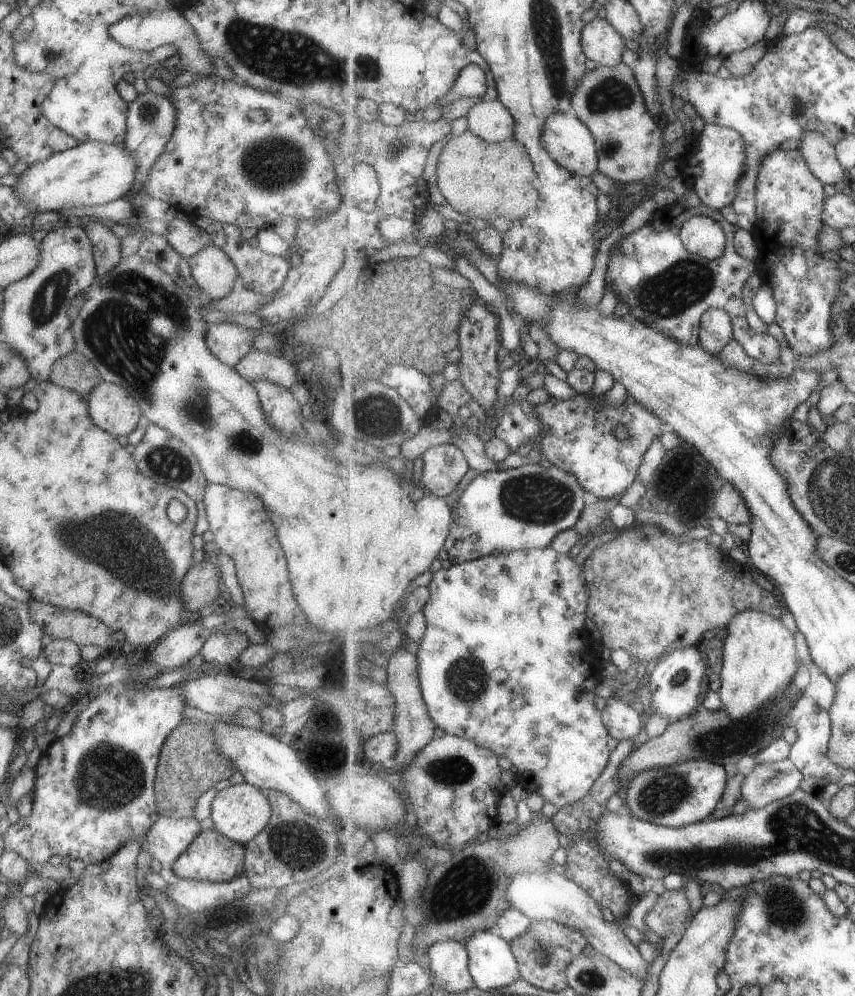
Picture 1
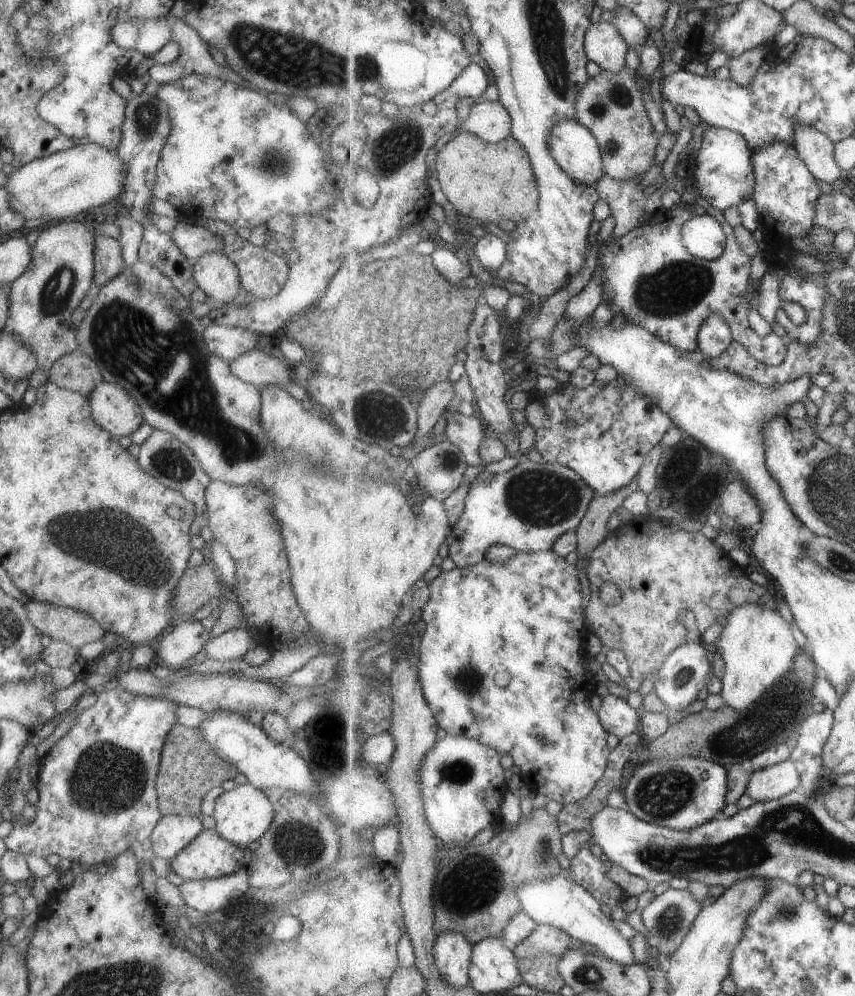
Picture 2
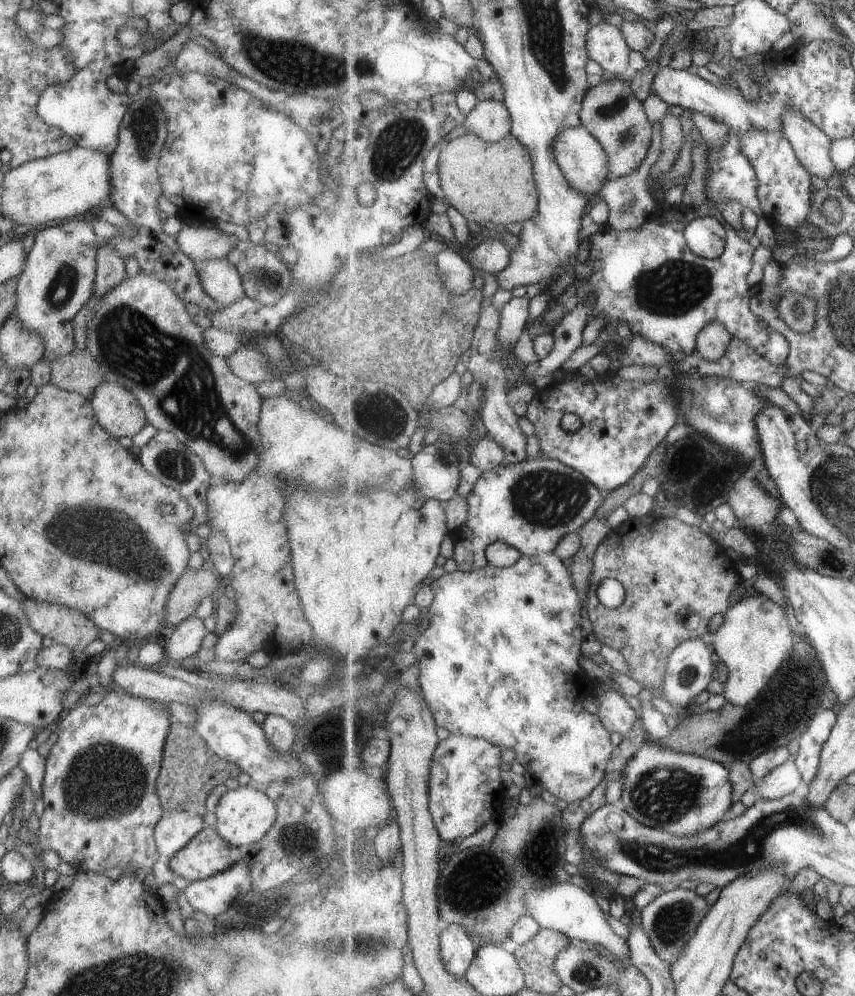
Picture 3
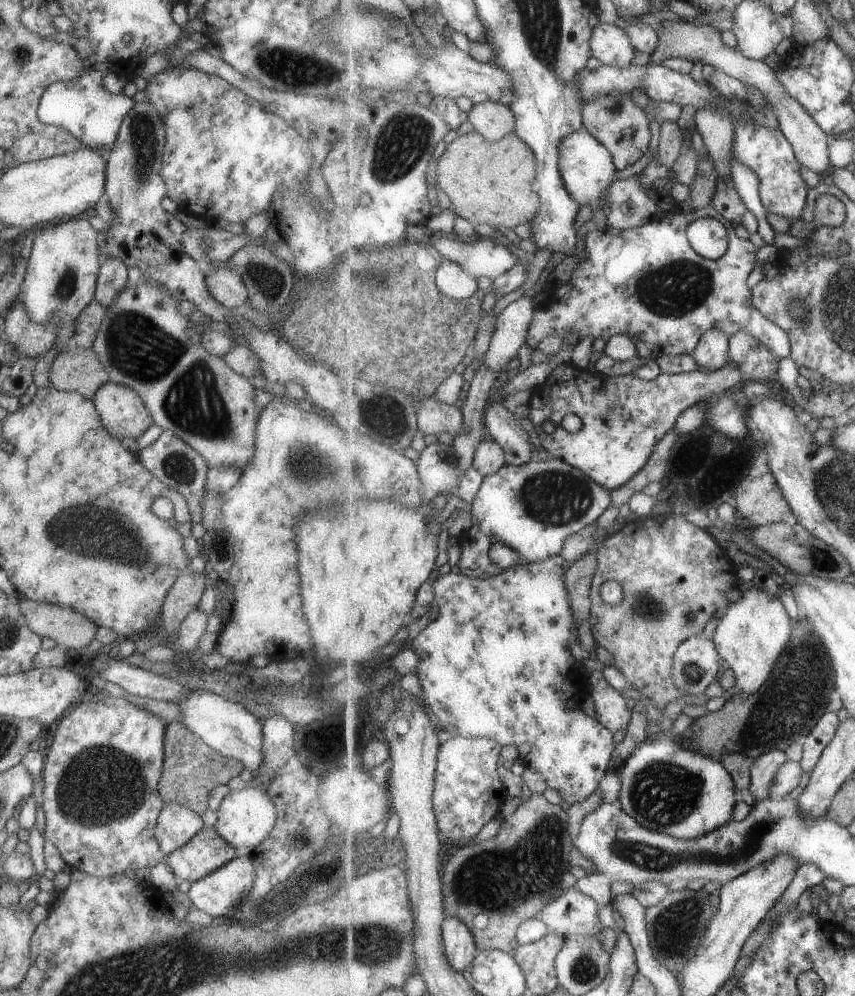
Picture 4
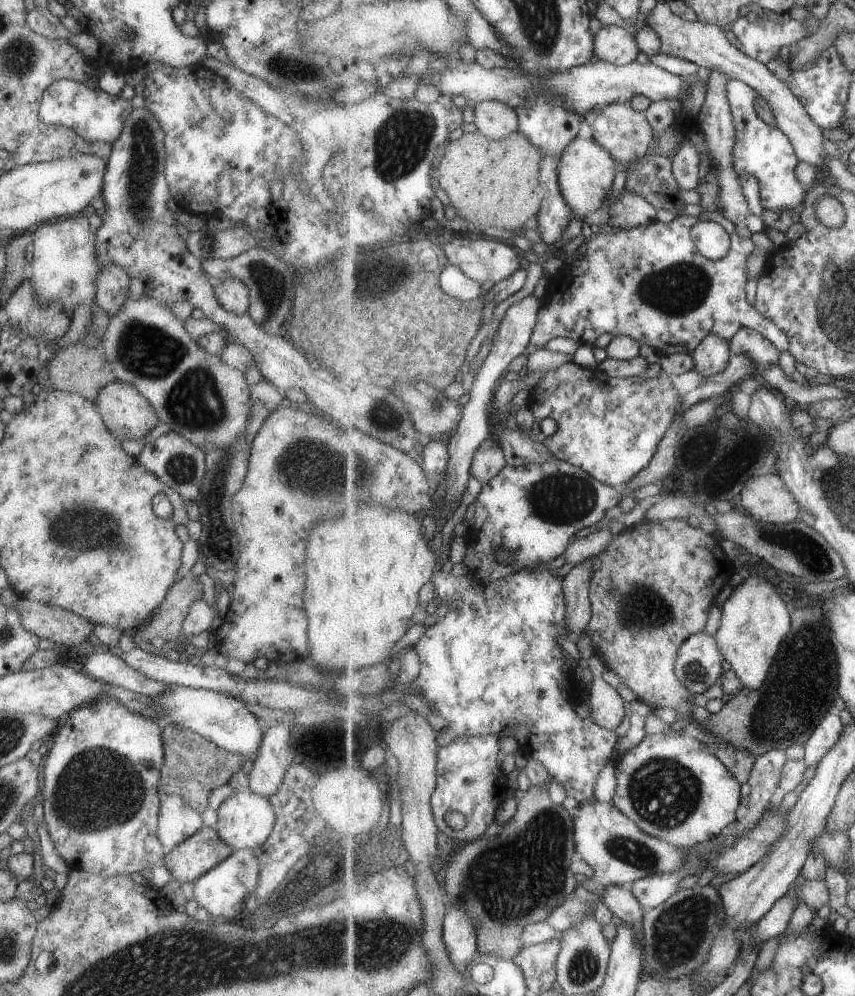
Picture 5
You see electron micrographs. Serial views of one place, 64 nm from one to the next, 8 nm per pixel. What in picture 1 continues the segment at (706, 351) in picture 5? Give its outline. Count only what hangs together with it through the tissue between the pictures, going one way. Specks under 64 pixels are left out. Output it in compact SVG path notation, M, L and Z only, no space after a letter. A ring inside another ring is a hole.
M710 308L704 315L701 326L702 348L705 348L710 354L722 354L728 348L728 344L734 338L733 316L726 310L719 308Z

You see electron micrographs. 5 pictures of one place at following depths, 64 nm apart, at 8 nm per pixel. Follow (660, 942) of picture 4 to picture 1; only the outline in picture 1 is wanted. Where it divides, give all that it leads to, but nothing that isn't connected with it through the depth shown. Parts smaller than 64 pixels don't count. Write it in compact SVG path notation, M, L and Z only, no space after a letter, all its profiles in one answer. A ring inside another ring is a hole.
M686 888L664 891L654 908L645 916L648 929L659 935L660 941L665 940L676 930L687 930L690 915L690 900Z

